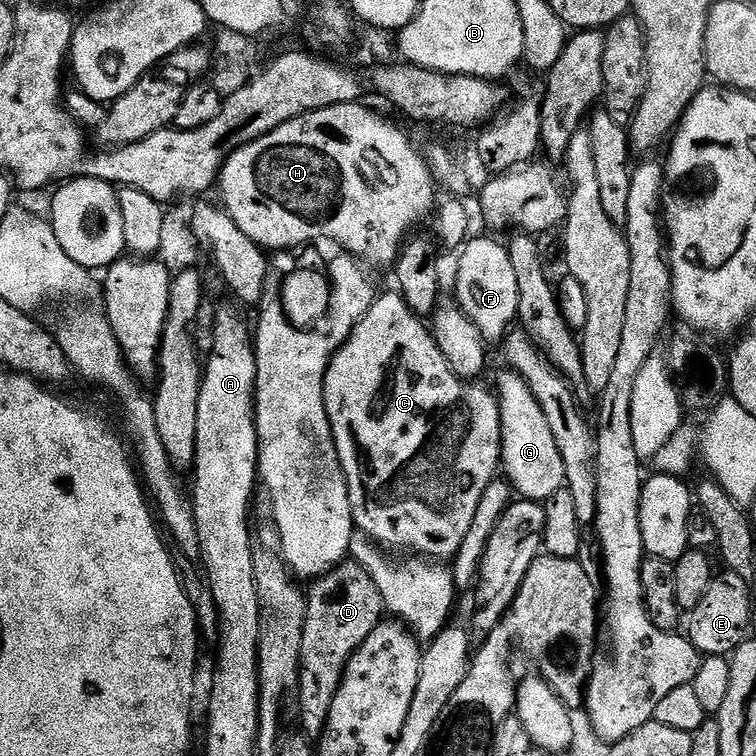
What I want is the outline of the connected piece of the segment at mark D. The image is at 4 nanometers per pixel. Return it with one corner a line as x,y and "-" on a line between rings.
346,560
343,564
336,565
326,575
311,581
312,589
307,589
306,592
306,618
304,619
304,637
302,638
302,654
300,655
300,686
298,689
298,700
300,696
300,724
303,735
309,738
318,738
324,733
326,722
330,718
330,706
334,706
334,698
338,694
338,686
344,677
346,666
350,662
350,658
358,650
358,646
362,646
362,642
366,638
370,638
372,631
382,623
382,617
385,615
386,609
383,600
380,597
380,592
376,588
376,583
372,581
372,574
367,569
361,567
356,561

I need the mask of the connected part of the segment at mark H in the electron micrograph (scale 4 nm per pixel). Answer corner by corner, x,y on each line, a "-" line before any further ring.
363,103
339,104
307,112
278,126
278,130
235,148
218,177
224,211
246,238
265,250
296,248
311,240
333,240
344,247
341,249
347,255
363,258
369,265
395,265
401,245
416,230
411,228
433,215
438,204
438,185
423,151
408,141
398,125
384,119
388,118

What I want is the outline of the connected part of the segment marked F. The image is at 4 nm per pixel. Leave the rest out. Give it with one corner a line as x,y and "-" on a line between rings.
475,236
459,249
454,299
478,328
485,345
499,345
518,320
518,274
514,274
510,254
503,243
488,236

